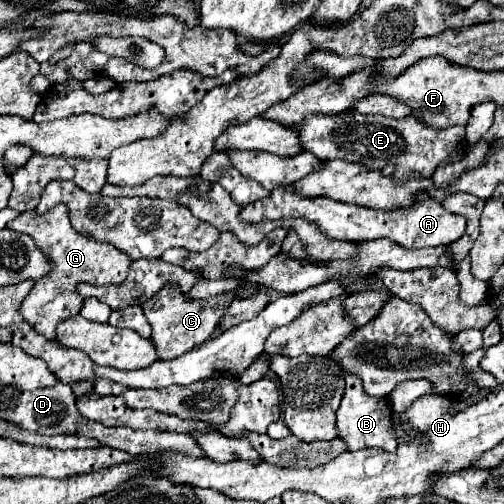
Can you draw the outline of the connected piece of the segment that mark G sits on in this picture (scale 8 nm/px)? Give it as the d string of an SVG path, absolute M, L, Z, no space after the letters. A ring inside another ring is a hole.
M54 205L50 213L34 213L26 211L20 213L14 221L8 223L8 229L18 231L18 233L28 233L36 245L46 253L46 257L54 263L54 271L46 275L44 279L38 279L34 283L34 289L22 303L22 317L44 337L50 341L58 343L54 337L54 329L60 321L66 321L70 317L76 317L82 307L82 297L76 293L76 283L90 283L90 285L122 285L128 277L128 267L130 267L130 257L116 249L114 245L94 241L82 233L78 233L70 225L68 209L66 205Z

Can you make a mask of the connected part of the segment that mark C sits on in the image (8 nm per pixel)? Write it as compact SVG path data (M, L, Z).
M166 285L160 293L156 293L146 305L142 305L148 323L152 325L152 341L156 345L160 359L176 359L186 351L202 345L206 339L212 337L214 329L218 327L218 319L222 317L228 301L232 301L232 293L222 293L208 301L188 301L174 285Z

